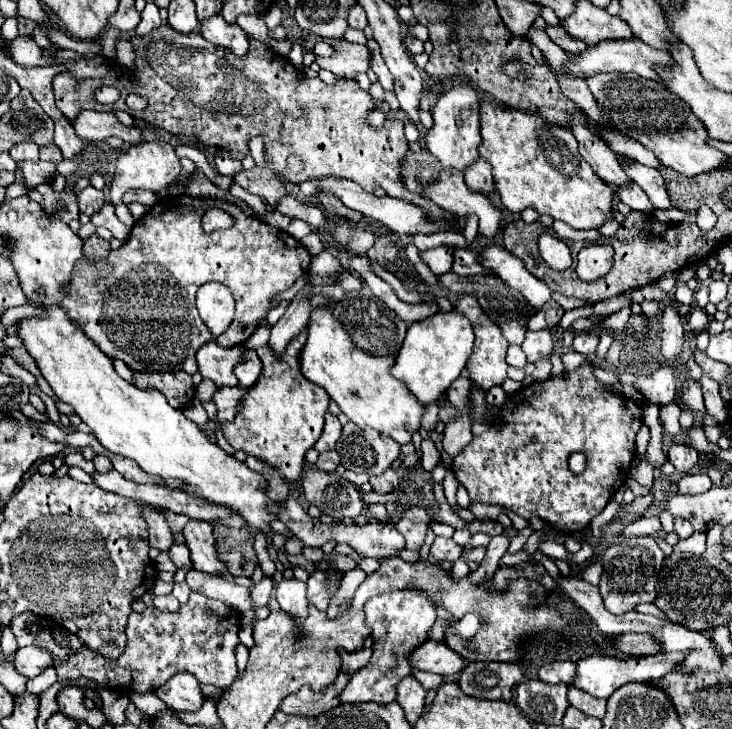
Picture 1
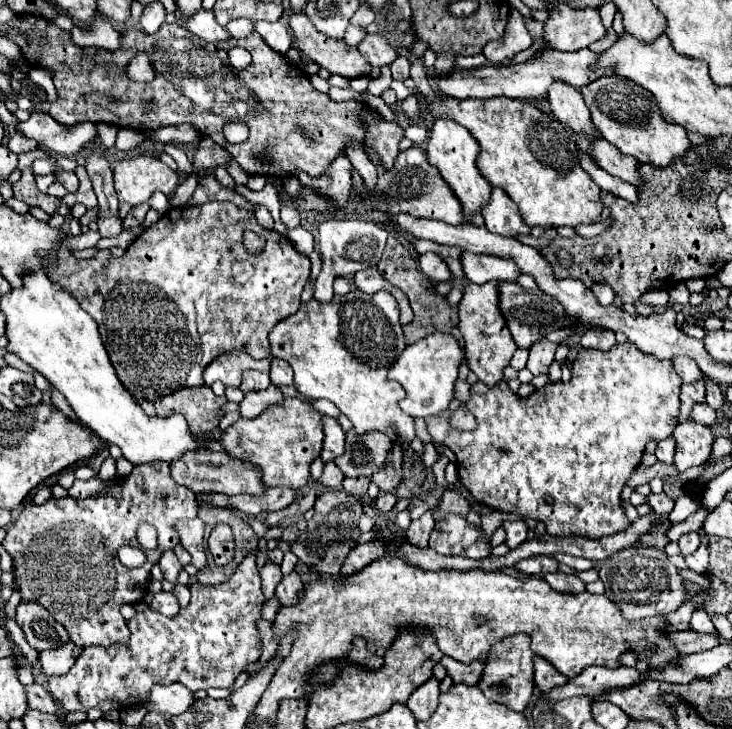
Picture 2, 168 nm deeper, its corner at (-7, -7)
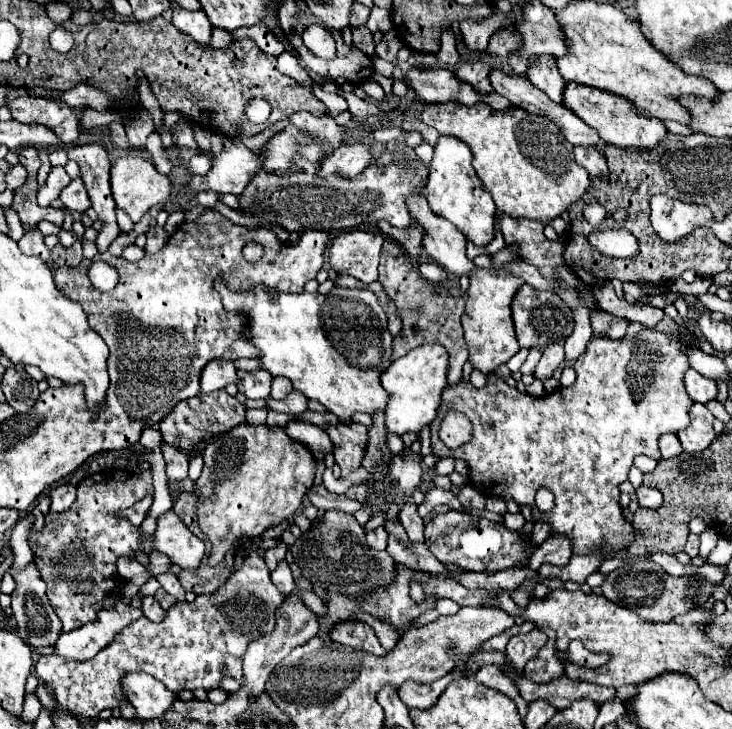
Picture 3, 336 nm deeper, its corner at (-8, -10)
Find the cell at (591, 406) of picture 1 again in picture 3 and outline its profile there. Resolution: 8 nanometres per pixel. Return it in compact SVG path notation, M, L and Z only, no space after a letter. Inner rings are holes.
M685 327L683 331L673 331L673 333L665 333L665 331L657 331L657 329L641 329L635 337L623 337L623 339L607 339L607 337L597 337L593 335L589 345L587 345L587 351L573 363L575 371L577 371L577 381L571 385L571 387L559 387L555 389L553 393L549 395L543 395L543 397L531 397L527 393L521 393L519 389L515 387L509 387L501 377L497 377L495 373L487 375L487 385L477 389L473 387L469 381L461 381L457 385L449 385L443 389L443 403L439 405L439 415L435 417L435 423L431 423L431 447L433 447L433 455L437 457L457 457L457 459L463 459L467 465L469 465L469 481L471 485L481 491L485 497L513 497L519 505L529 505L533 509L533 515L539 515L539 509L535 505L535 493L539 487L547 487L553 495L555 495L555 507L547 513L543 513L541 521L549 521L551 523L551 531L553 533L563 533L567 535L571 541L573 541L573 553L595 553L597 551L597 545L603 543L603 539L607 541L607 545L611 545L613 549L621 549L625 543L631 541L633 537L633 525L623 517L623 511L621 511L621 505L619 505L619 485L627 479L629 475L629 469L633 465L633 457L643 453L647 457L661 457L659 455L659 447L657 447L657 439L659 435L663 433L677 433L681 431L683 427L689 425L689 407L693 405L691 397L687 395L685 391L685 385L683 385L683 375L687 373L687 369L691 367L689 365L689 359L687 355L683 353L683 347L691 347L691 345L697 345L699 339L693 337L689 339L687 335L693 335L693 331L689 327ZM449 411L459 411L463 415L469 417L471 425L473 425L473 433L471 433L471 439L457 447L457 449L449 449L445 447L445 443L439 439L439 425L443 421L443 417L449 413Z

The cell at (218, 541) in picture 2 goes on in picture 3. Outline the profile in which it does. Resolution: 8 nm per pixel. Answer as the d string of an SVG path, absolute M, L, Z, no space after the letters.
M239 425L209 443L203 451L203 473L193 491L199 501L199 529L213 543L207 563L215 567L243 537L255 539L273 525L289 521L313 485L313 475L311 451L289 439L283 427Z

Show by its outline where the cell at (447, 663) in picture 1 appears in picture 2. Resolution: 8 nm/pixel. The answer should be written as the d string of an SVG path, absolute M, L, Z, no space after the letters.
M442 656L440 664L446 668L448 676L452 682L464 682L464 684L476 684L480 680L480 674L484 670L482 662L472 662L472 664L462 664L450 656Z

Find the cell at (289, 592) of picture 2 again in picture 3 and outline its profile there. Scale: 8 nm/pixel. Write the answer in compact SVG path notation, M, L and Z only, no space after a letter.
M281 561L279 567L275 567L275 571L271 573L271 579L273 579L275 587L277 587L283 595L289 595L289 593L295 589L293 575L291 575L291 569L289 569L287 561Z

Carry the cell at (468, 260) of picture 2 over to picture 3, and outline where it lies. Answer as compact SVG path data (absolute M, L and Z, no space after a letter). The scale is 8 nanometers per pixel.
M409 195L407 209L423 231L423 249L427 255L455 275L469 275L475 267L465 253L465 237L445 219L439 219L427 205L427 195Z

